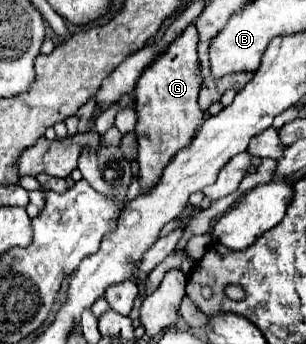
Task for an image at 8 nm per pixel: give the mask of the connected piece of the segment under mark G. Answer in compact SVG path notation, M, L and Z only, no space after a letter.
M190 24L168 48L140 74L134 100L136 100L136 134L138 134L138 164L140 164L140 184L142 190L148 190L158 182L164 166L170 158L182 150L182 146L190 144L190 138L196 134L196 128L202 124L202 110L198 108L198 90L202 84L198 56L196 56L198 32L196 26Z

